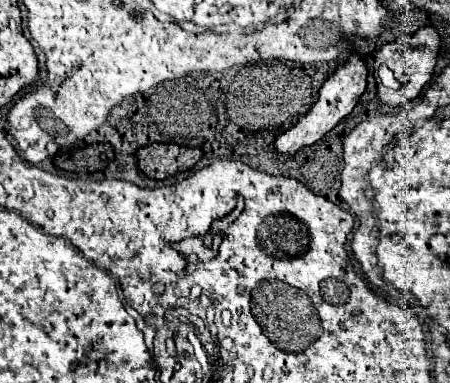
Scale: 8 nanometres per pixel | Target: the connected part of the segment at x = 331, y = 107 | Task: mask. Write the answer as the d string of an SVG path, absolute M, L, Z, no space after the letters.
M352 53L344 65L338 65L336 71L322 83L320 91L318 91L318 101L312 105L312 109L302 115L298 119L298 123L294 127L290 127L288 131L280 133L274 141L274 149L280 155L296 155L302 147L314 145L318 139L322 139L340 119L344 119L346 115L350 115L350 111L354 109L354 105L358 103L360 95L366 89L366 77L368 77L368 67L364 63L364 59L356 53Z

